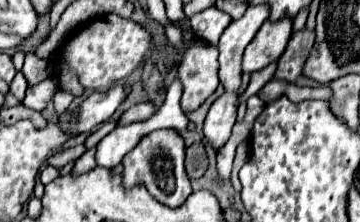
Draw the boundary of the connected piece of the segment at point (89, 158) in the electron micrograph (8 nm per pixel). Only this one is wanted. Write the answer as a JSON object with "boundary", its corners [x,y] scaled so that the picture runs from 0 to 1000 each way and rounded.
{"boundary":[[[247,671],[247,680],[236,680],[231,698],[225,698],[225,716],[208,734],[208,752],[203,752],[203,779],[242,779],[242,770],[253,770],[253,761],[264,761],[269,752],[269,734],[264,734],[264,671]]]}

